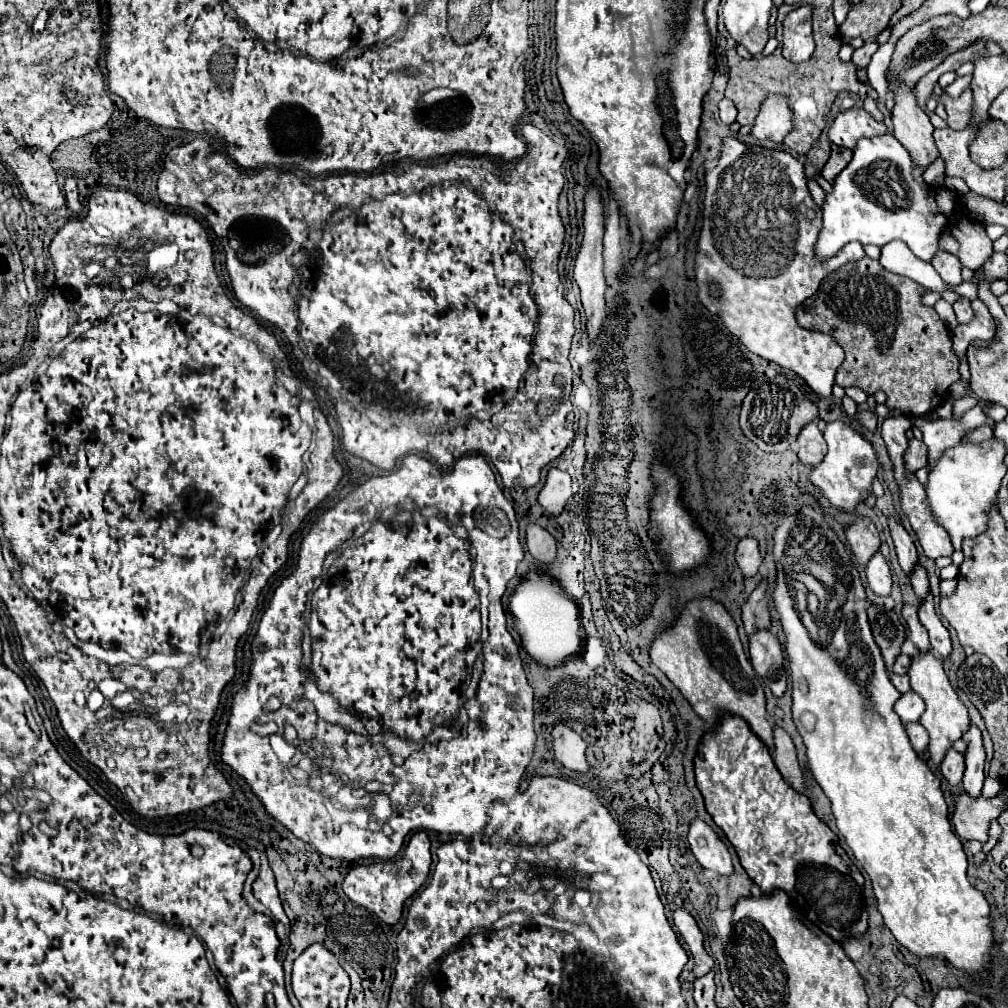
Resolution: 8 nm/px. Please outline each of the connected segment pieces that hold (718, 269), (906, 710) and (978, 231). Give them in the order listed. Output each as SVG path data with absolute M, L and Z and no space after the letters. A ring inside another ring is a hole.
M734 136L730 138L724 138L722 142L722 152L720 152L720 158L718 158L718 164L716 168L710 168L706 170L704 174L704 182L706 182L706 196L704 196L704 214L702 214L702 228L700 228L700 236L698 236L698 244L696 244L696 266L694 266L694 272L696 272L696 284L698 284L698 298L700 302L712 312L716 314L724 326L756 356L762 356L778 366L784 366L792 372L796 372L800 378L806 380L806 384L820 396L832 396L832 386L834 386L834 376L836 376L836 370L838 366L844 362L844 350L842 346L832 340L832 336L824 336L822 332L810 332L810 330L804 330L796 324L796 318L794 318L794 310L800 302L804 302L806 298L810 298L818 288L820 288L820 282L832 274L834 270L838 270L840 266L848 264L848 262L856 262L860 258L864 258L864 248L860 242L850 242L846 244L834 258L830 258L828 262L824 264L818 264L814 260L814 254L812 254L812 246L814 246L814 240L816 240L816 234L820 232L820 226L822 226L822 218L820 218L820 206L812 200L808 188L806 188L806 176L804 176L804 164L800 160L796 160L792 154L784 152L784 150L778 150L778 148L764 148L764 146L752 146L752 144L746 144ZM708 282L718 282L720 288L722 288L722 296L720 300L716 302L716 298L710 298L708 296Z
M908 692L908 694L902 694L900 700L896 702L894 706L896 714L900 716L902 724L908 724L908 722L916 722L920 718L920 714L924 712L924 700L916 694L916 692Z
M964 218L960 222L954 222L951 234L960 244L958 248L958 260L970 268L978 270L984 266L984 262L992 256L992 240L987 236L984 225L972 218Z

